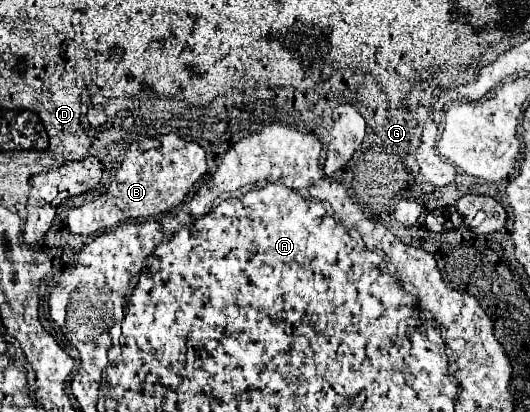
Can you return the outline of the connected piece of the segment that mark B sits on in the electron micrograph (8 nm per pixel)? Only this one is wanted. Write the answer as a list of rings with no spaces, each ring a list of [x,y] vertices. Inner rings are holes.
[[[161,134],[157,138],[133,142],[117,176],[103,176],[91,190],[93,198],[69,210],[69,228],[75,228],[75,234],[93,234],[97,230],[111,230],[127,220],[169,212],[183,202],[205,172],[205,150],[199,144],[179,138],[177,134]]]

